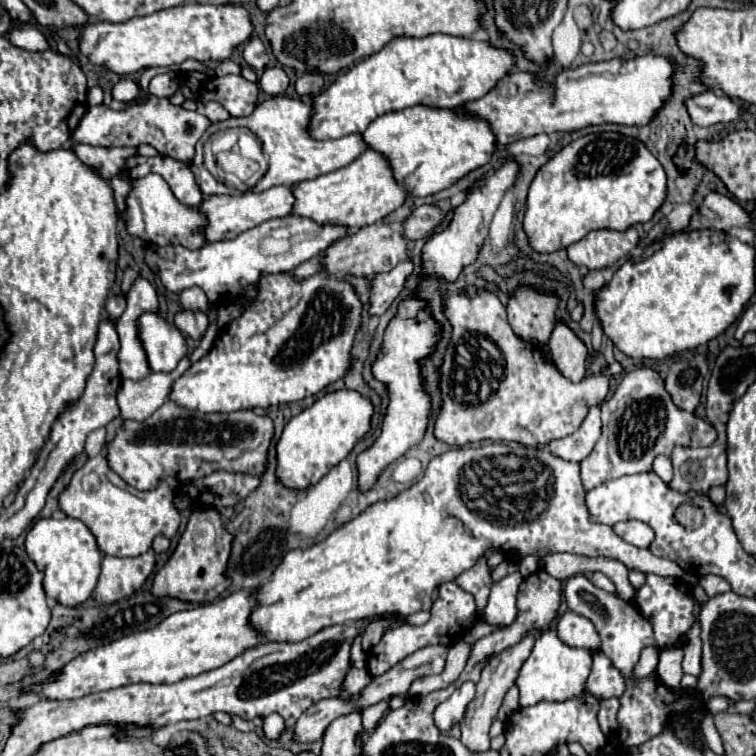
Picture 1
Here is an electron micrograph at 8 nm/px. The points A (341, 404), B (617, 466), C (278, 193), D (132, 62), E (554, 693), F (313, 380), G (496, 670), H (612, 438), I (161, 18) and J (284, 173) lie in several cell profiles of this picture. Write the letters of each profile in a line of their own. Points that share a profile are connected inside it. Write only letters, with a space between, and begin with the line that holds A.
A
B H
C
D I
E
F
G
J

